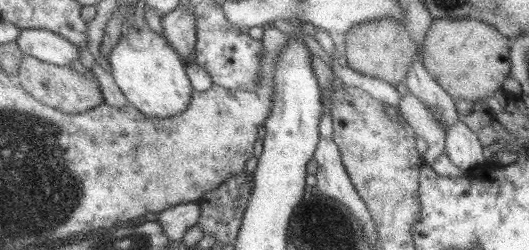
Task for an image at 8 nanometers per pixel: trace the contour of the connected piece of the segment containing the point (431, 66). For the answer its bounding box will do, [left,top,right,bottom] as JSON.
[420,16,510,102]

